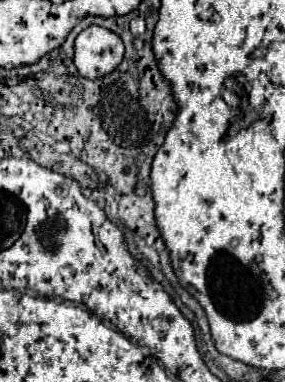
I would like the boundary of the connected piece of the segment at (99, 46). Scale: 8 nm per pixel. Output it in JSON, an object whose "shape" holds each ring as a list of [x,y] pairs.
{"shape":[[[89,26],[75,40],[73,62],[83,78],[99,80],[117,70],[123,54],[125,48],[117,34],[101,26]]]}

